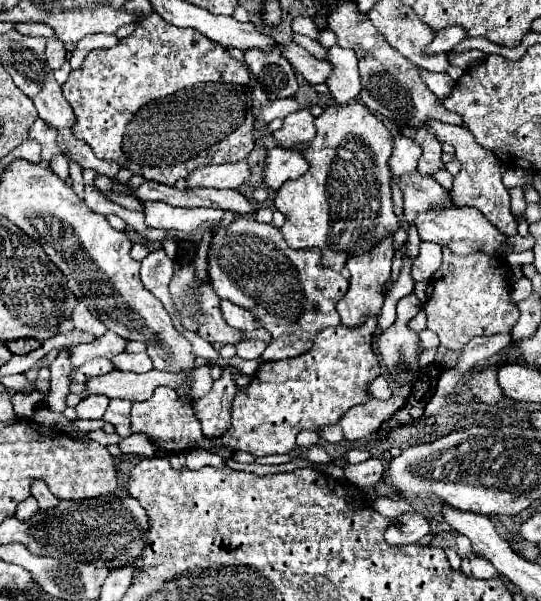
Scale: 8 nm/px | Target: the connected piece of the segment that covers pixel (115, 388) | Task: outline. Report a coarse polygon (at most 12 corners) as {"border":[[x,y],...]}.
{"border":[[125,373],[91,377],[85,393],[69,393],[75,407],[89,395],[145,401],[159,385],[177,387],[185,373]]}

